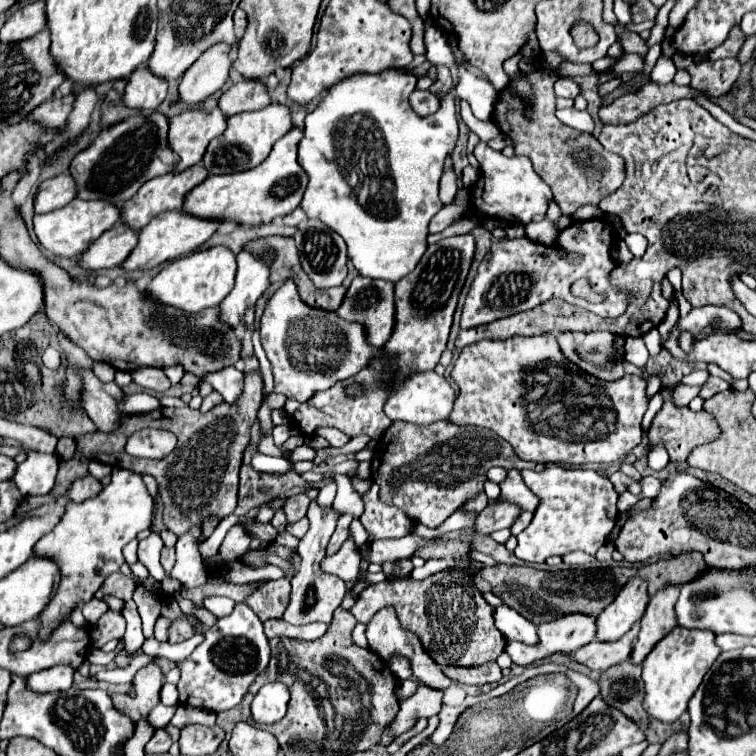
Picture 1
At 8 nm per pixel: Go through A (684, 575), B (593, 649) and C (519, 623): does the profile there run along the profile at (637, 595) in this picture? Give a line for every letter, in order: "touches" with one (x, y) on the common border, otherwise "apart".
A: touches (646, 580)
B: touches (619, 638)
C: apart

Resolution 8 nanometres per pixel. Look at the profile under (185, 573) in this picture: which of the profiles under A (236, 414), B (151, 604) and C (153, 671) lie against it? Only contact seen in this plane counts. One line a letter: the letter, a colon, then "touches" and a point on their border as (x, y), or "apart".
A: touches (190, 529)
B: apart
C: apart

